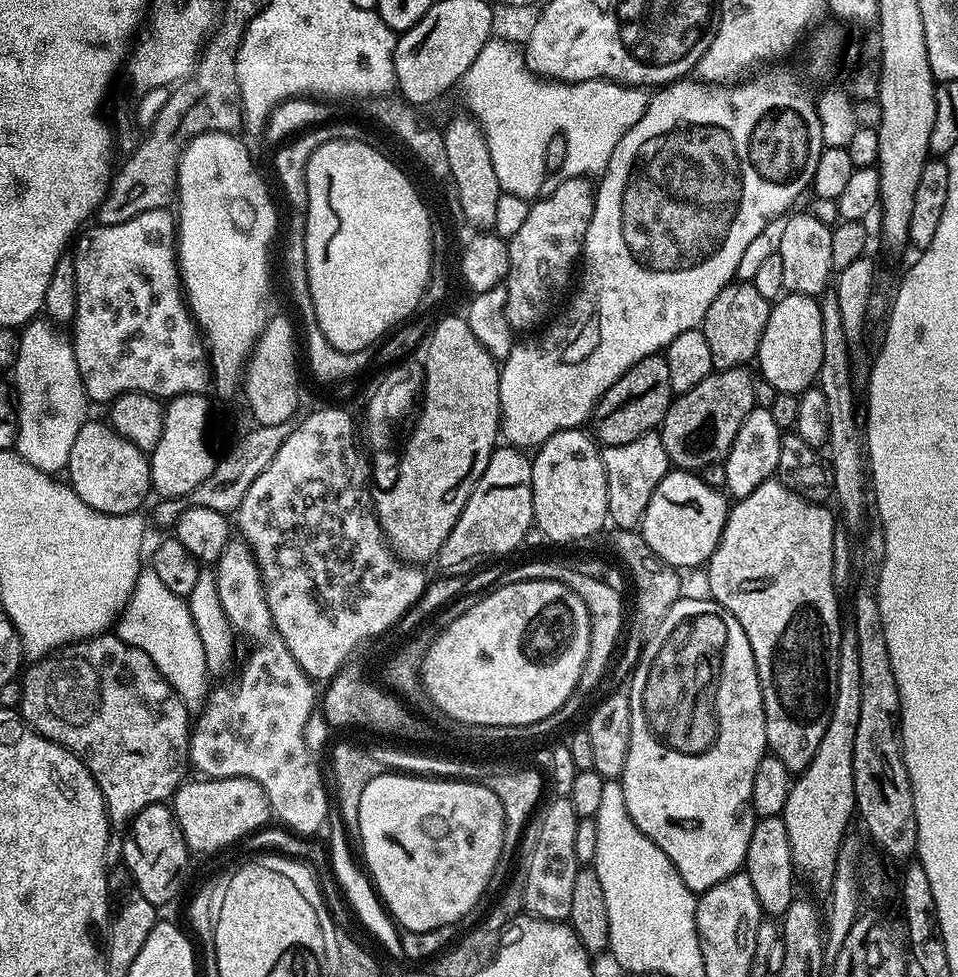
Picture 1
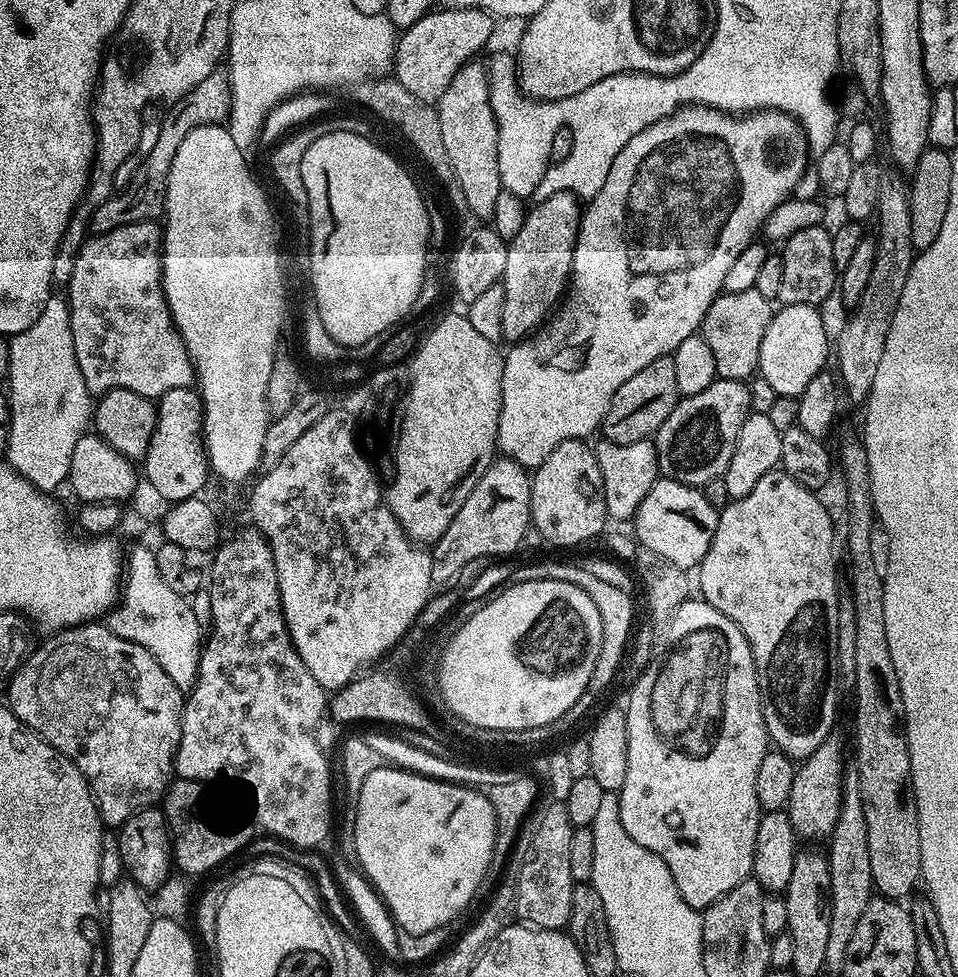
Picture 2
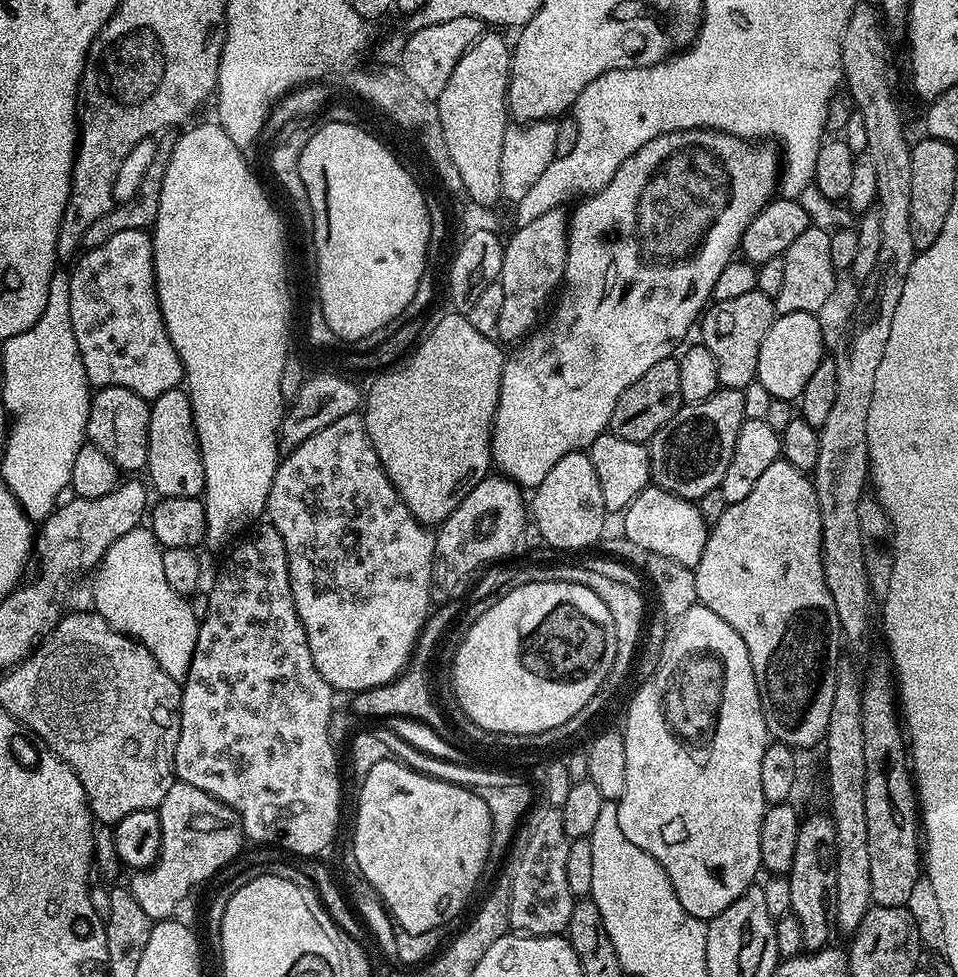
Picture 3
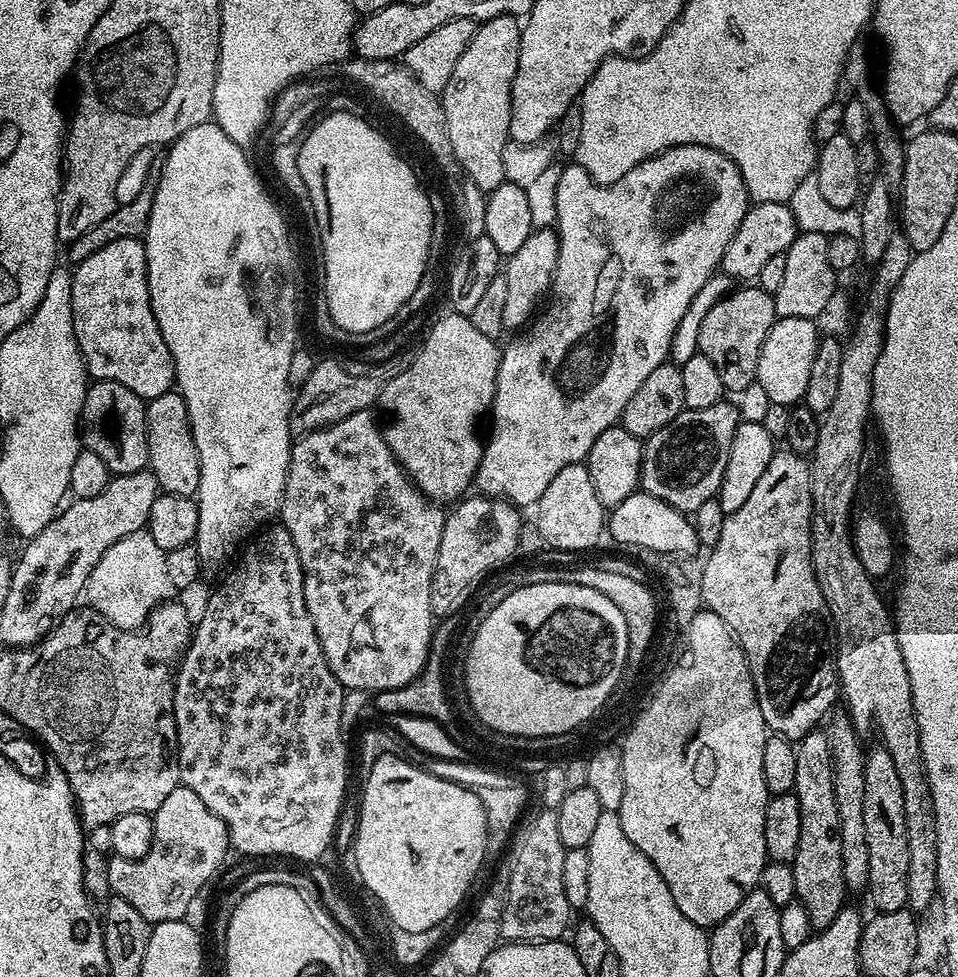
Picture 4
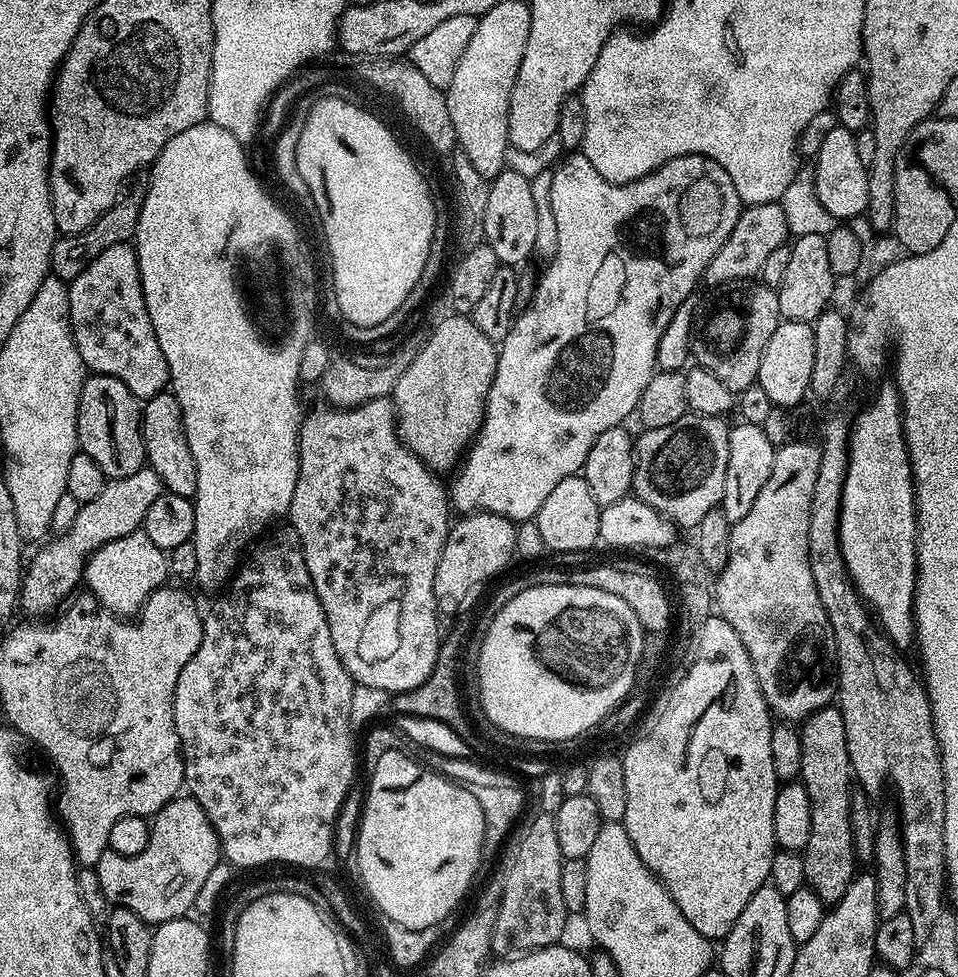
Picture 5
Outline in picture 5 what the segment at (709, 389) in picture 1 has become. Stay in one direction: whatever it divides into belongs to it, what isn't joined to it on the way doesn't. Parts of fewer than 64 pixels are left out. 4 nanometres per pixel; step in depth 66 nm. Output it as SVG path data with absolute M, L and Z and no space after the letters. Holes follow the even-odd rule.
M686 414L670 426L644 428L641 436L634 440L636 461L632 475L632 492L654 510L661 512L677 529L693 530L706 514L717 511L722 498L722 482L726 478L726 458L728 457L728 430L730 424L722 416L698 416Z

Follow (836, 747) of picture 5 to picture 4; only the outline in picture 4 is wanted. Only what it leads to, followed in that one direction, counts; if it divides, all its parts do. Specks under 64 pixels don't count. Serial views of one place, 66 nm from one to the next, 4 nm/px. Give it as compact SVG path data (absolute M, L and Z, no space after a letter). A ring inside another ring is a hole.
M817 730L806 734L795 745L798 770L794 773L794 791L800 803L802 838L798 854L792 859L796 899L805 907L813 929L830 926L845 907L846 887L842 874L842 841L839 833L838 807L834 796L834 762L828 733Z

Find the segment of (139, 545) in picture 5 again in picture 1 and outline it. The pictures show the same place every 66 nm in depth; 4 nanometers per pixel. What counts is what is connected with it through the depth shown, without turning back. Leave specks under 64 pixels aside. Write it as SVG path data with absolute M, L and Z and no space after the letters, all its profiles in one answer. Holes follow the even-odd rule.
M148 566L141 571L127 606L114 625L114 634L122 642L142 650L158 666L166 682L185 702L203 701L210 687L210 669L202 650L202 638L194 626L194 618L185 597L172 593Z

